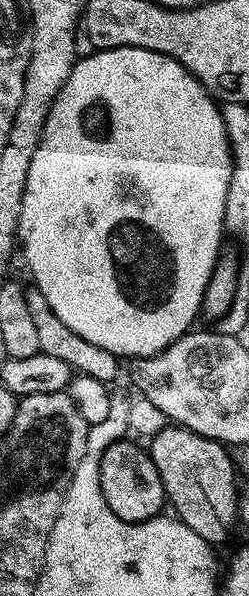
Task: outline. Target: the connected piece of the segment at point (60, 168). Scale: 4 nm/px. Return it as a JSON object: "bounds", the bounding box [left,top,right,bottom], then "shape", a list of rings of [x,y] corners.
{"bounds":[18,47,232,359],"shape":[[[142,47],[101,49],[89,54],[89,57],[81,56],[69,68],[68,78],[60,86],[60,94],[54,99],[54,107],[46,119],[38,151],[34,151],[34,163],[30,163],[30,175],[26,179],[22,199],[18,245],[22,253],[24,249],[24,261],[36,280],[33,281],[34,287],[46,295],[46,303],[54,307],[54,315],[58,315],[70,331],[78,331],[82,339],[90,339],[90,343],[106,347],[106,351],[115,353],[121,359],[154,356],[189,332],[196,313],[198,317],[201,312],[210,275],[222,256],[220,240],[226,237],[224,212],[232,175],[232,151],[228,148],[220,105],[203,83],[186,71],[186,67],[182,67],[182,63]]]}

